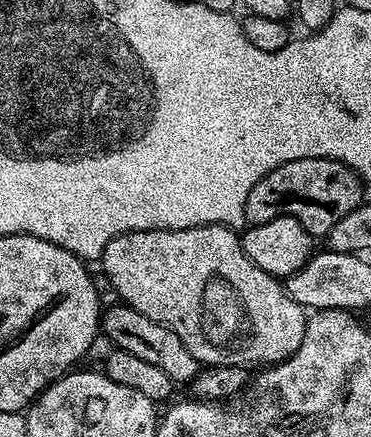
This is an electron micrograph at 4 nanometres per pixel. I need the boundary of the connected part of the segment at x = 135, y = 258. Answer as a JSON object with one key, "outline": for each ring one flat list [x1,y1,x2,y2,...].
{"outline":[[198,226,184,230,130,230,105,244,102,273,112,281,118,297,141,316,165,324,169,332,181,336,181,344,193,352,200,364,241,366,284,362,305,337,308,311,287,294,286,285,269,272,261,272,245,256,240,235,230,226]]}

